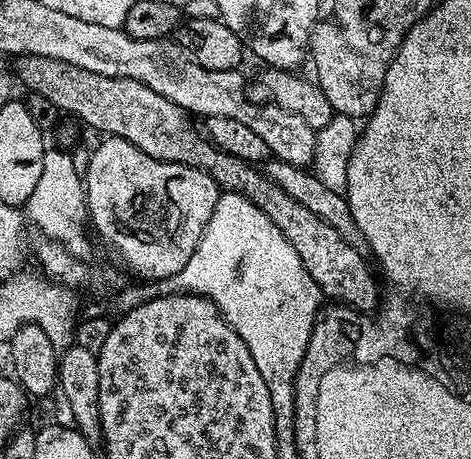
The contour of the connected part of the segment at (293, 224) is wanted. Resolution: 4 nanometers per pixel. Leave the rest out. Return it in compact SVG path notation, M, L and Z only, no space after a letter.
M34 54L18 57L16 62L16 81L20 85L22 82L31 93L46 98L70 119L78 123L86 122L91 129L98 130L98 135L127 140L160 162L178 162L199 168L210 174L222 191L241 194L251 200L251 204L261 209L271 224L275 224L275 228L287 236L287 244L299 252L303 268L311 272L311 280L315 280L326 299L334 298L337 301L334 303L358 312L378 309L377 282L365 263L366 255L358 247L347 244L347 240L343 240L343 236L339 236L339 232L335 232L327 220L319 220L319 216L303 208L299 200L291 200L291 196L287 196L283 188L273 185L256 165L244 162L210 142L198 127L198 131L193 127L194 119L186 110L165 96L151 92L151 88L139 80L99 76L75 64Z

